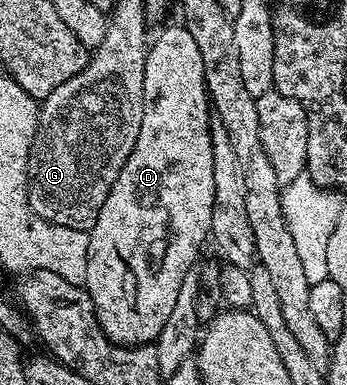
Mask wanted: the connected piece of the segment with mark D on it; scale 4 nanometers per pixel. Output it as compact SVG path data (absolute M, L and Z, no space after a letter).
M178 23L178 25L170 25L170 26L169 26L169 25L170 25L170 24L167 24L167 25L166 25L166 26L165 26L165 27L162 27L162 28L166 28L166 27L167 27L167 29L162 29L162 30L160 30L160 31L159 31L159 33L158 33L158 38L156 38L156 39L155 39L155 41L154 41L154 38L153 38L153 41L152 41L152 44L151 44L151 45L150 45L150 46L149 46L149 48L147 48L147 51L146 51L146 62L145 62L145 63L144 63L144 95L145 95L145 96L146 96L146 97L147 97L147 99L152 99L152 100L151 100L151 101L150 101L150 102L149 102L149 104L147 104L147 107L146 107L146 110L145 110L145 111L144 111L144 115L143 115L143 116L142 116L142 122L141 122L141 123L140 123L140 135L136 135L136 147L132 147L132 155L128 155L128 163L124 163L124 171L120 171L120 179L116 179L116 183L112 183L112 191L108 191L108 199L104 199L104 207L100 207L100 215L96 215L96 223L95 223L95 224L94 224L94 226L93 226L93 227L92 227L92 228L90 228L90 229L89 229L89 231L88 231L88 232L89 232L89 234L90 234L90 242L89 242L89 243L88 243L88 267L87 267L87 268L86 268L86 284L85 284L85 286L84 286L84 288L85 288L85 290L86 290L86 294L88 294L88 295L89 295L89 297L90 297L90 298L91 298L91 299L92 299L92 303L93 303L93 304L94 304L94 310L95 310L95 311L96 311L96 319L97 319L97 320L98 320L98 322L99 322L99 323L100 323L100 327L101 327L101 328L102 328L102 330L103 330L103 331L104 331L104 335L105 335L105 336L106 336L106 337L107 337L107 338L108 338L108 339L109 339L109 340L110 340L110 341L112 341L112 342L114 342L114 344L115 344L115 345L128 345L128 346L131 346L131 347L137 347L137 346L140 346L140 345L149 345L149 344L151 344L151 343L153 343L153 342L155 342L155 341L157 341L157 340L158 340L158 336L159 336L159 335L160 335L160 330L162 330L162 329L163 329L163 327L164 327L164 322L166 322L166 320L168 320L168 315L169 315L169 314L170 314L170 313L171 313L171 312L172 312L172 307L173 307L173 305L175 305L175 304L176 304L176 295L180 295L180 283L184 283L184 275L185 275L185 274L186 274L186 272L187 272L187 271L189 271L189 269L192 269L192 268L195 268L195 265L196 265L196 262L194 262L194 260L196 260L196 259L197 259L197 257L198 257L198 252L200 252L200 251L201 251L201 249L202 249L202 240L204 240L204 239L205 239L205 240L207 240L207 238L209 238L209 237L210 237L210 228L211 228L211 227L212 227L212 203L213 203L213 202L214 202L214 196L215 196L215 195L216 195L216 183L215 183L215 182L214 182L214 180L212 180L212 135L211 135L211 134L210 134L210 122L211 122L211 120L212 120L212 106L211 106L211 104L210 104L210 95L209 95L209 93L207 93L207 91L206 91L206 80L205 80L205 79L204 79L204 59L200 59L200 47L196 47L196 39L192 39L192 35L191 35L191 34L190 34L190 33L189 33L189 32L188 32L188 30L187 30L187 29L186 29L186 26L185 26L185 24L182 24L182 23Z

